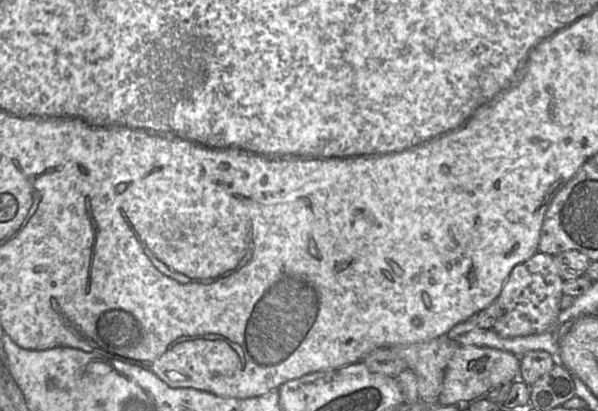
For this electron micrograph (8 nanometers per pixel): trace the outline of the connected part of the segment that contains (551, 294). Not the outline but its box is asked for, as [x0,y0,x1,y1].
[492,252,564,338]

